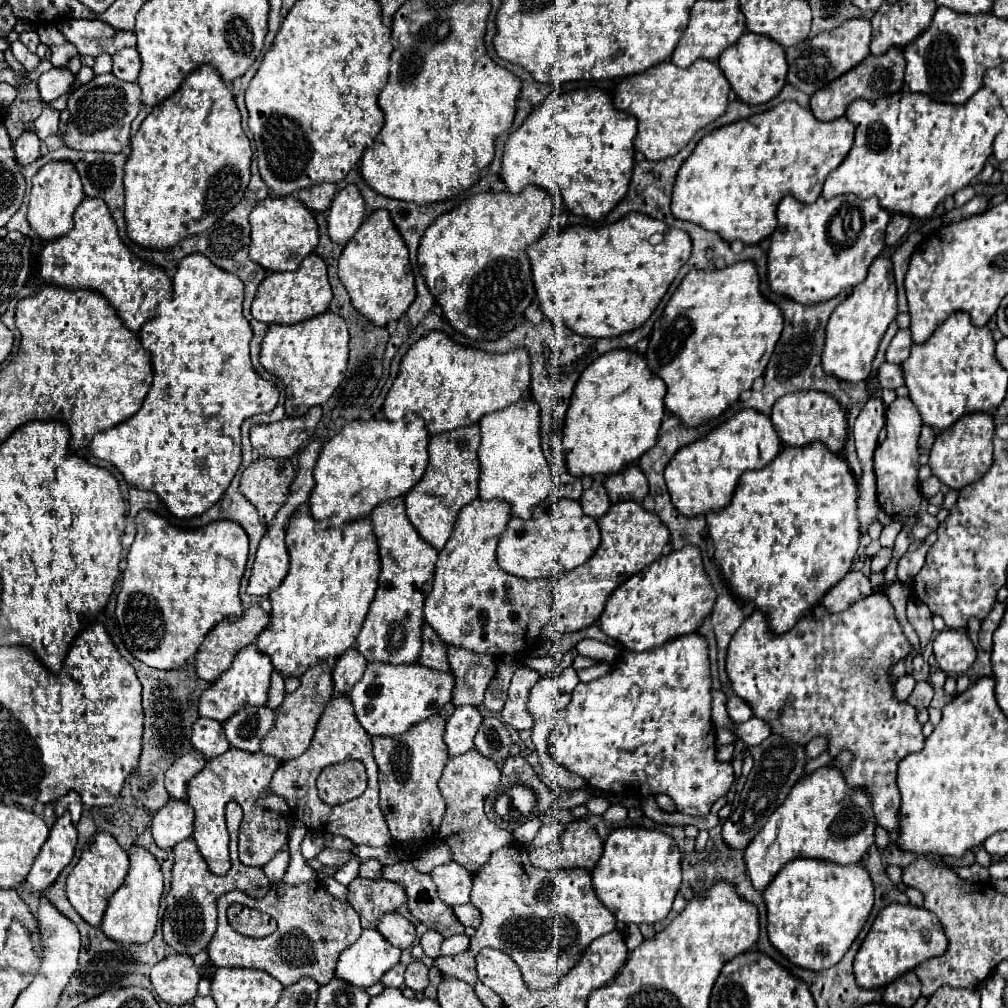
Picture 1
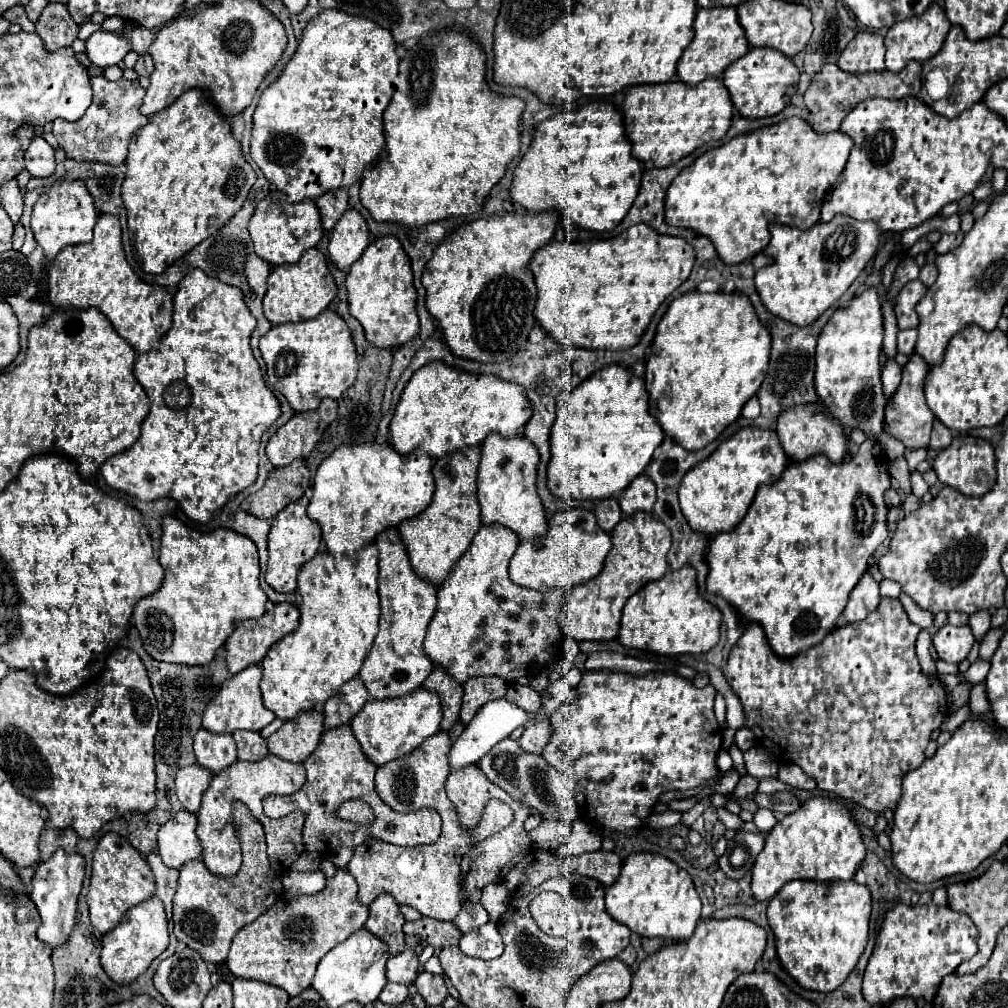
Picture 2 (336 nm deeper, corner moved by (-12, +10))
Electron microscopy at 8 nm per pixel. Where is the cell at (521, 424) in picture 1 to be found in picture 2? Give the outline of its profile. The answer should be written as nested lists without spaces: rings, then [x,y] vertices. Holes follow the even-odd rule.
[[[491,433],[481,447],[481,463],[477,477],[477,501],[481,507],[483,525],[501,523],[517,533],[519,539],[541,537],[547,533],[545,509],[537,497],[535,477],[537,477],[539,453],[533,443],[525,437],[503,439],[497,433]]]

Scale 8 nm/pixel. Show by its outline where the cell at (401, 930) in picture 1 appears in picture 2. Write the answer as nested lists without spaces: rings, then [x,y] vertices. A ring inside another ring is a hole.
[[[405,949],[401,955],[397,957],[391,957],[387,961],[387,981],[393,981],[393,983],[405,983],[405,985],[411,985],[417,977],[417,969],[419,969],[419,961],[417,961],[417,949]]]

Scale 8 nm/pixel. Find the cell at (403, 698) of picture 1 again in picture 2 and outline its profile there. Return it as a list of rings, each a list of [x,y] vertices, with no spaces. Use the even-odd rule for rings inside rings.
[[[417,689],[405,697],[389,699],[389,701],[369,701],[365,707],[353,717],[351,731],[355,739],[359,741],[363,753],[367,759],[381,767],[387,761],[393,761],[397,757],[403,757],[417,749],[427,737],[435,735],[439,731],[441,723],[441,703],[437,693],[431,693],[427,689]]]

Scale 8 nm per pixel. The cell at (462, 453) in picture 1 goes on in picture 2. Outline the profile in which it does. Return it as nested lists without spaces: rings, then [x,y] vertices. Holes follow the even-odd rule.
[[[479,447],[461,449],[449,453],[443,459],[437,459],[433,465],[435,477],[435,495],[431,505],[417,517],[401,523],[397,527],[401,541],[411,559],[413,571],[425,581],[439,587],[445,581],[445,575],[451,573],[461,555],[469,549],[475,533],[481,527],[479,503],[477,503],[477,467],[479,467]]]

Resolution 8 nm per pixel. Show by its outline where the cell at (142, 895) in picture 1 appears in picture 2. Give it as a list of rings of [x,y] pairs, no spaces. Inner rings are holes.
[[[151,897],[149,901],[129,909],[121,919],[121,923],[103,937],[103,949],[99,961],[113,981],[117,981],[119,985],[127,985],[133,983],[141,973],[145,973],[147,967],[153,963],[153,959],[167,949],[167,945],[169,945],[169,931],[165,909],[157,897]]]

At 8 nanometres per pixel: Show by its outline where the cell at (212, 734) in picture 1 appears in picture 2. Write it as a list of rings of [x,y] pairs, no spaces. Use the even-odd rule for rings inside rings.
[[[199,729],[195,735],[195,757],[197,757],[197,765],[209,769],[213,775],[221,773],[223,769],[227,769],[229,765],[233,765],[237,761],[237,749],[235,749],[235,741],[233,735],[213,735],[205,729]]]

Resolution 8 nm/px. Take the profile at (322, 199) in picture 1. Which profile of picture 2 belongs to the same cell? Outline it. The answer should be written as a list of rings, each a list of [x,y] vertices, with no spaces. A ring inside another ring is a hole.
[[[337,189],[337,191],[329,191],[325,195],[321,195],[319,199],[315,199],[319,213],[321,213],[321,221],[323,221],[323,229],[329,233],[335,223],[341,219],[341,215],[349,209],[349,197],[347,197],[347,189]]]

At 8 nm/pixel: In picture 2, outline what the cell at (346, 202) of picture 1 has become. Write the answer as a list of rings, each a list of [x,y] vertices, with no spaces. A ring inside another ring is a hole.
[[[349,209],[337,221],[329,237],[329,259],[337,269],[351,267],[371,243],[371,233],[359,211]]]

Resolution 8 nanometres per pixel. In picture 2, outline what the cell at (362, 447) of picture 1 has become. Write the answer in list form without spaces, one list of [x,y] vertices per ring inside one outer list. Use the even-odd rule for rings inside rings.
[[[389,443],[343,445],[335,449],[317,469],[313,497],[307,515],[319,523],[329,555],[347,557],[359,547],[375,541],[379,533],[397,527],[407,517],[425,511],[433,499],[433,459],[421,451],[419,457],[403,457]]]

